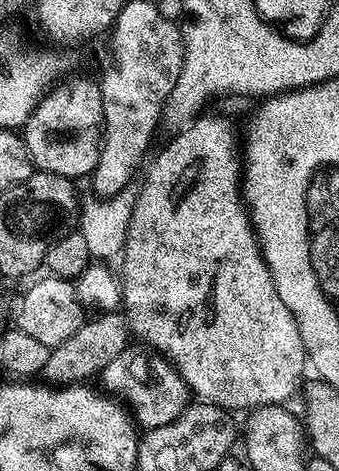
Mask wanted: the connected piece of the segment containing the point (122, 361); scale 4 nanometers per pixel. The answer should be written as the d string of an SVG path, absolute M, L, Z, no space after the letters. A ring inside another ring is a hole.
M139 343L127 345L125 351L117 355L117 359L112 359L109 367L103 369L101 380L108 385L106 388L112 394L126 401L133 412L134 420L144 430L165 427L173 423L173 419L180 417L193 401L190 386L174 365L162 353Z

